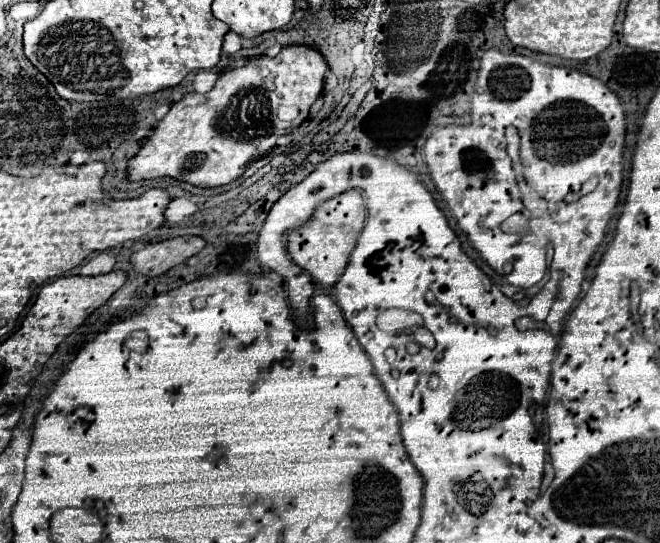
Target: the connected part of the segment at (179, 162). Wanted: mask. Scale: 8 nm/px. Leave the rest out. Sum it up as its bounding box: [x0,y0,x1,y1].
[129,45,327,187]

